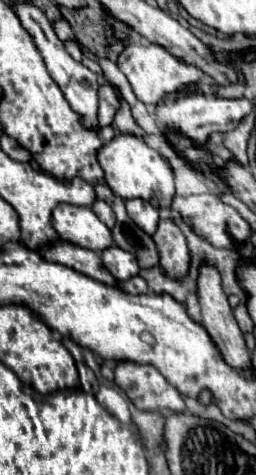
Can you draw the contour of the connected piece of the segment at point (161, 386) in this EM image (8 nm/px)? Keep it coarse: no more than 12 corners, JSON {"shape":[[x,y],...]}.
{"shape":[[122,361],[114,383],[138,409],[186,411],[154,365]]}

